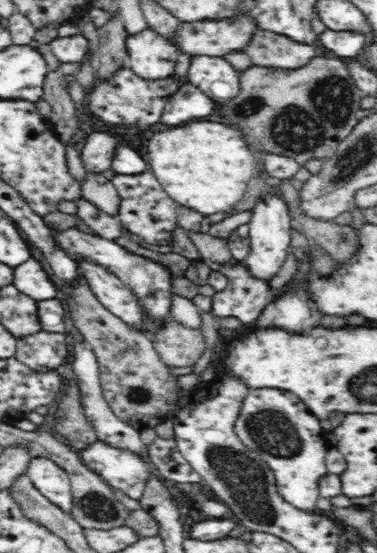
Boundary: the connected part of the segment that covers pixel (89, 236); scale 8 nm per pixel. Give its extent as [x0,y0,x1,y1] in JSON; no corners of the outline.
[51,227,175,320]

